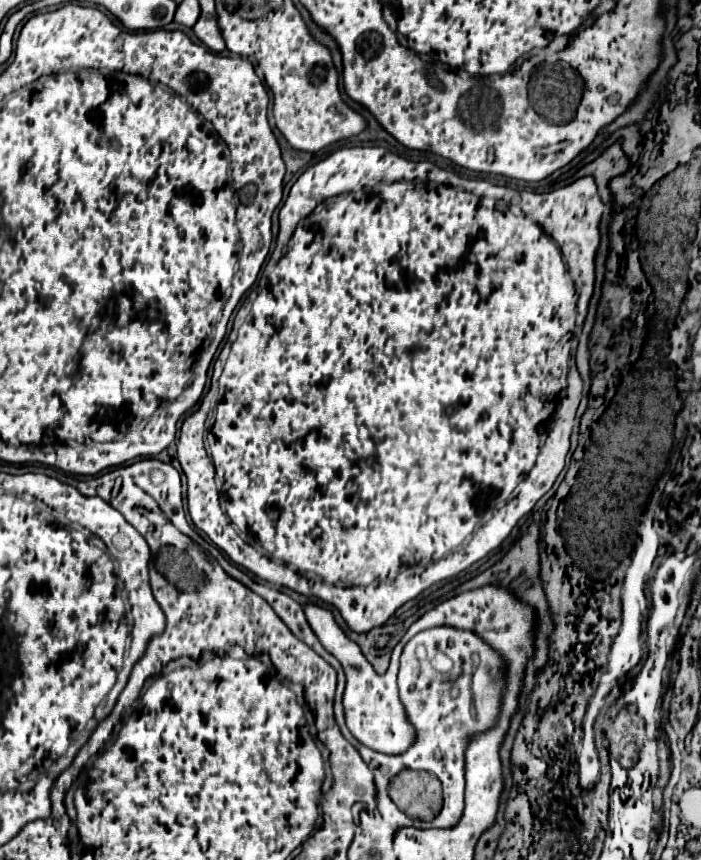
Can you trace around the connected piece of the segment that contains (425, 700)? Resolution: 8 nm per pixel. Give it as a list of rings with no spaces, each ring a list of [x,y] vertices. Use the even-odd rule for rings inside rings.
[[[439,626],[419,632],[405,645],[400,657],[397,677],[399,696],[409,712],[409,720],[417,730],[417,740],[413,746],[399,756],[387,756],[377,752],[377,768],[389,770],[427,770],[439,776],[443,784],[445,804],[439,816],[431,822],[435,828],[453,828],[463,814],[463,788],[465,788],[465,750],[475,734],[495,728],[501,712],[501,702],[505,694],[507,662],[471,630]],[[481,652],[481,668],[491,668],[487,682],[473,682],[473,662],[471,654]],[[449,684],[459,686],[459,696],[449,698]]]

